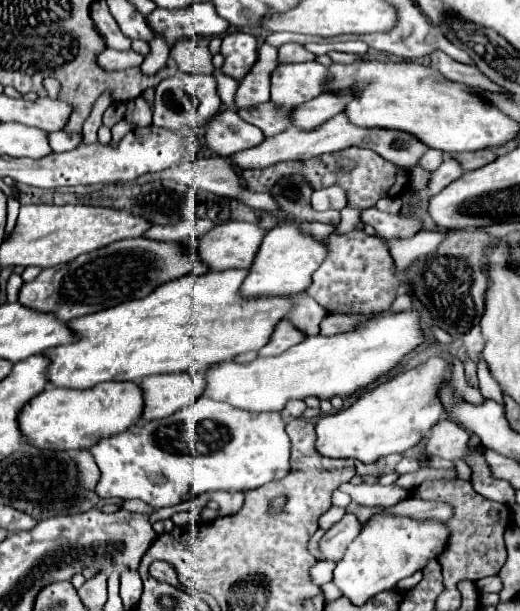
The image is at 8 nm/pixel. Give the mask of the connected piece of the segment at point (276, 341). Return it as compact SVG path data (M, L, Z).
M282 319L274 327L274 331L270 335L270 341L258 351L258 355L262 355L262 357L278 355L278 353L286 351L290 345L296 345L296 341L302 341L302 339L304 339L304 333L294 329L294 325L288 323L288 319Z

